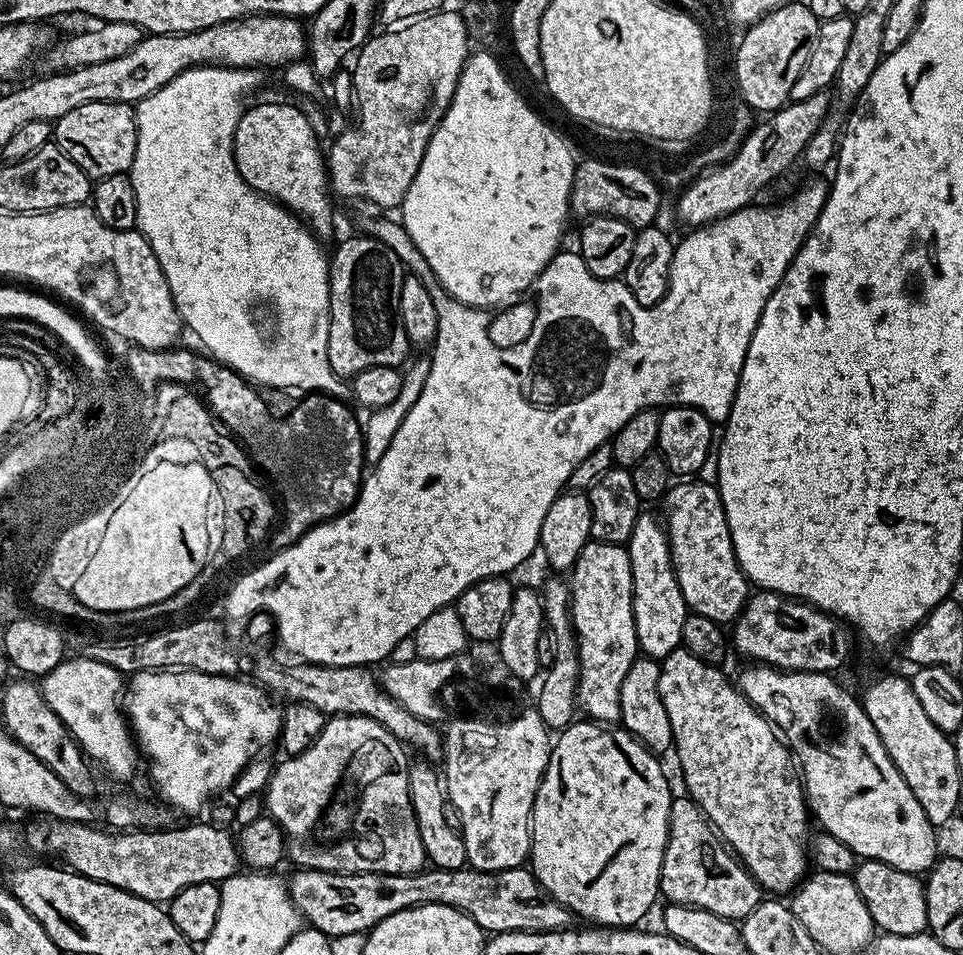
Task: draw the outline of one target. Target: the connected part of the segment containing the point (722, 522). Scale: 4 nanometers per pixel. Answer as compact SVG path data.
M680 482L669 487L662 501L662 507L664 507L662 520L668 533L668 545L672 548L672 569L676 571L676 581L682 590L685 604L695 615L710 618L721 626L731 625L748 600L750 581L740 569L740 564L734 554L730 526L726 522L720 489L715 484Z

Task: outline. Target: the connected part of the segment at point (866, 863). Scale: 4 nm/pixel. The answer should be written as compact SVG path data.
M864 860L857 863L854 879L870 918L876 923L881 933L890 936L918 934L928 927L926 914L925 881L915 872L903 872L881 860Z

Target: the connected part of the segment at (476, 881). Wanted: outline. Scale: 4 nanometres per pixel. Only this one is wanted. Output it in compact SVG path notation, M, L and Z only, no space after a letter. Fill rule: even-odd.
M467 866L458 870L442 870L441 868L429 867L427 870L411 872L410 874L382 874L381 872L323 872L322 870L310 870L309 868L301 868L293 871L292 880L287 881L288 894L292 897L292 905L300 911L301 917L311 927L317 928L318 931L324 933L325 936L331 938L334 936L345 936L346 934L365 934L372 931L372 927L378 922L382 922L386 918L390 918L390 914L398 914L407 908L417 908L423 904L441 904L442 906L450 906L457 908L462 914L466 914L476 925L484 929L485 933L495 934L497 932L558 932L569 927L570 922L573 923L574 917L567 908L564 908L557 900L547 892L542 885L536 881L536 877L532 875L527 867L521 866L511 868L510 870L498 870L497 872L483 872L477 868L469 868Z

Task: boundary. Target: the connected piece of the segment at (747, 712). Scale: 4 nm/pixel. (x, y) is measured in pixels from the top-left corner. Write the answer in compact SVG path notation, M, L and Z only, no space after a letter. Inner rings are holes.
M682 646L673 650L668 656L660 660L660 677L658 678L658 690L662 694L662 706L666 706L666 714L670 714L670 730L676 760L680 763L680 772L684 775L684 784L687 795L692 797L696 805L704 812L708 823L716 829L721 840L734 853L737 860L748 869L748 872L760 885L761 889L768 894L791 893L804 879L810 868L810 831L808 832L808 820L810 824L810 809L804 795L804 786L797 769L794 767L793 757L786 747L785 741L776 737L777 729L761 716L753 704L740 693L739 687L728 685L726 677L720 673L721 669L715 664L707 664L698 658L694 658Z

